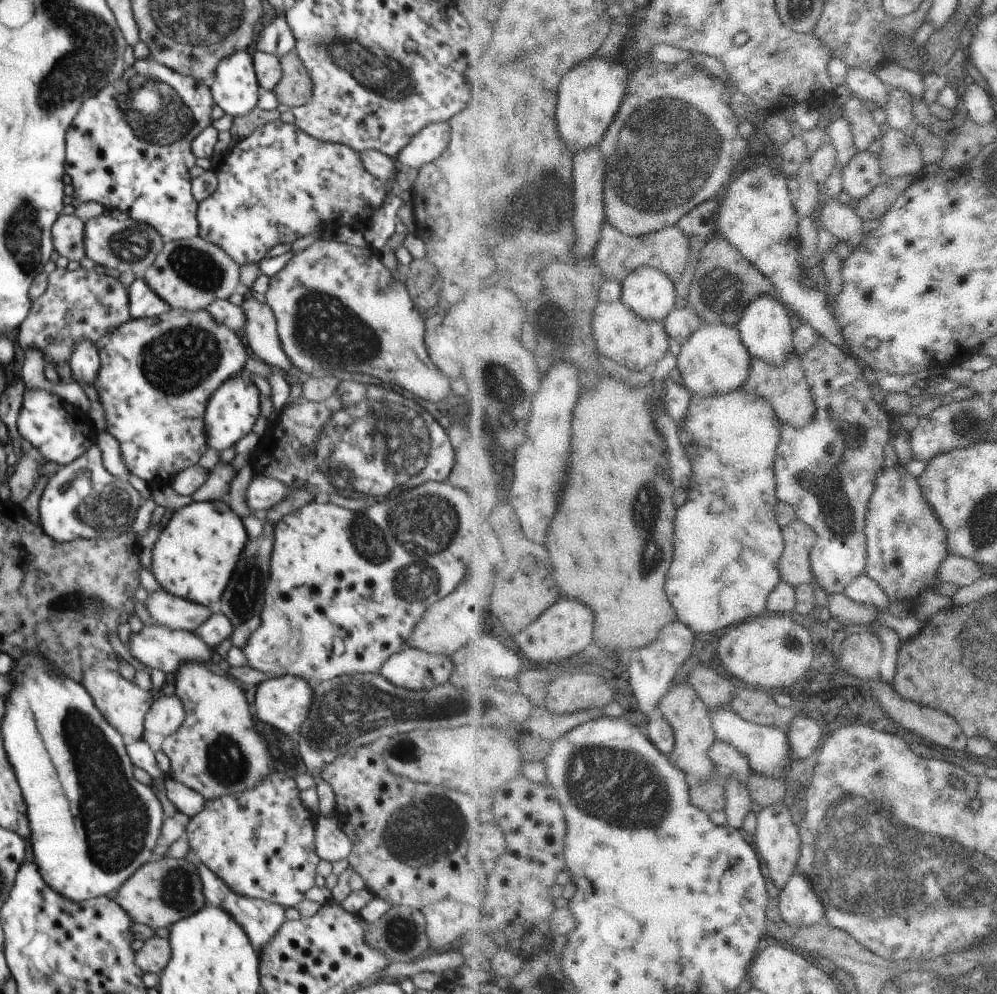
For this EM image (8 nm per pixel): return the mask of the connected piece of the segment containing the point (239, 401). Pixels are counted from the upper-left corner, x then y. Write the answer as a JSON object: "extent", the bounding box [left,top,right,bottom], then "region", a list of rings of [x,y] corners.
{"extent":[204,375,261,454],"region":[[[236,375],[223,382],[212,393],[206,405],[204,420],[207,445],[218,452],[236,445],[236,454],[254,450],[260,437],[252,431],[252,426],[261,414],[261,393],[249,376]]]}

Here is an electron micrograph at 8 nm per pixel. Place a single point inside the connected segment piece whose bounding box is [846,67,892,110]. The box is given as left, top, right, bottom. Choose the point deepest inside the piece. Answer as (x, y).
(864, 84)

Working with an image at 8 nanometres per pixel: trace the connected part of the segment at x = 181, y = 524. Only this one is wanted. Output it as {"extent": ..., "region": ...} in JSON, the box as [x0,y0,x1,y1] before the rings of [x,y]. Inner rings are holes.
{"extent":[151,501,248,608],"region":[[[192,501],[174,511],[172,518],[162,528],[152,553],[151,573],[161,588],[174,596],[216,608],[248,539],[242,519],[230,508],[228,502]]]}

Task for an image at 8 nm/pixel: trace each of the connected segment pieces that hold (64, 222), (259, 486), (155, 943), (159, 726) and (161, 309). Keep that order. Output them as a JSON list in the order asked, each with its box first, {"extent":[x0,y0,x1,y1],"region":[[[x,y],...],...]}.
[{"extent":[51,214,84,262],"region":[[[75,214],[60,215],[51,228],[53,247],[59,256],[65,256],[68,260],[78,262],[84,258],[84,227]]]},{"extent":[246,475,292,512],"region":[[[255,475],[246,491],[247,505],[252,512],[273,509],[290,493],[292,488],[268,476]]]},{"extent":[135,936,171,975],"region":[[[154,936],[144,942],[135,952],[135,963],[146,973],[160,975],[171,959],[171,946],[168,939]]]},{"extent":[144,694,186,738],"region":[[[176,694],[164,695],[152,703],[146,713],[144,726],[146,732],[156,732],[166,738],[182,726],[185,718],[186,711],[180,697]]]},{"extent":[128,279,171,319],"region":[[[136,279],[128,288],[129,311],[132,319],[157,317],[171,308],[142,279]]]}]

